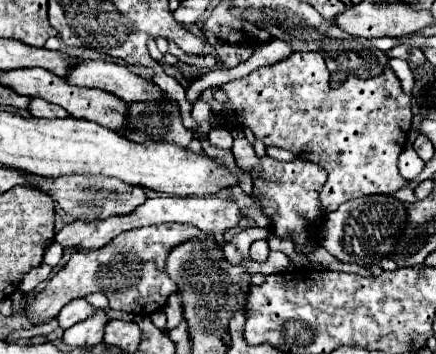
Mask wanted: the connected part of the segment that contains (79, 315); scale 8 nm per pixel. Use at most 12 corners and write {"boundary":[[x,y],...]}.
{"boundary":[[71,300],[57,320],[65,330],[93,314],[87,300]]}

